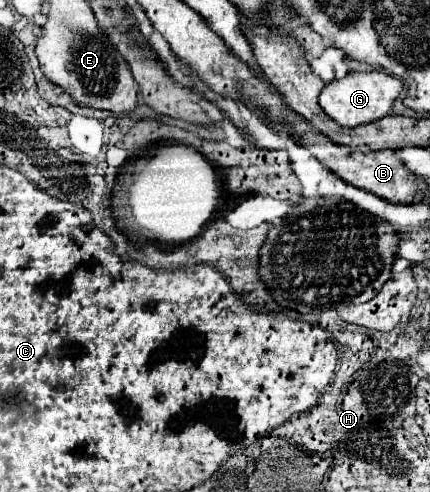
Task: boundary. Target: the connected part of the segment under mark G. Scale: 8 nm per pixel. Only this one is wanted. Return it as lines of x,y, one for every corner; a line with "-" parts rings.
381,71
347,73
347,77
331,81
329,85
325,85
325,89
321,91
319,103
321,103
323,111
335,123
339,123
343,127
359,127
359,125
373,123
377,119
387,117
391,113
395,99
399,97
401,89
403,89
403,83
389,73
381,73

